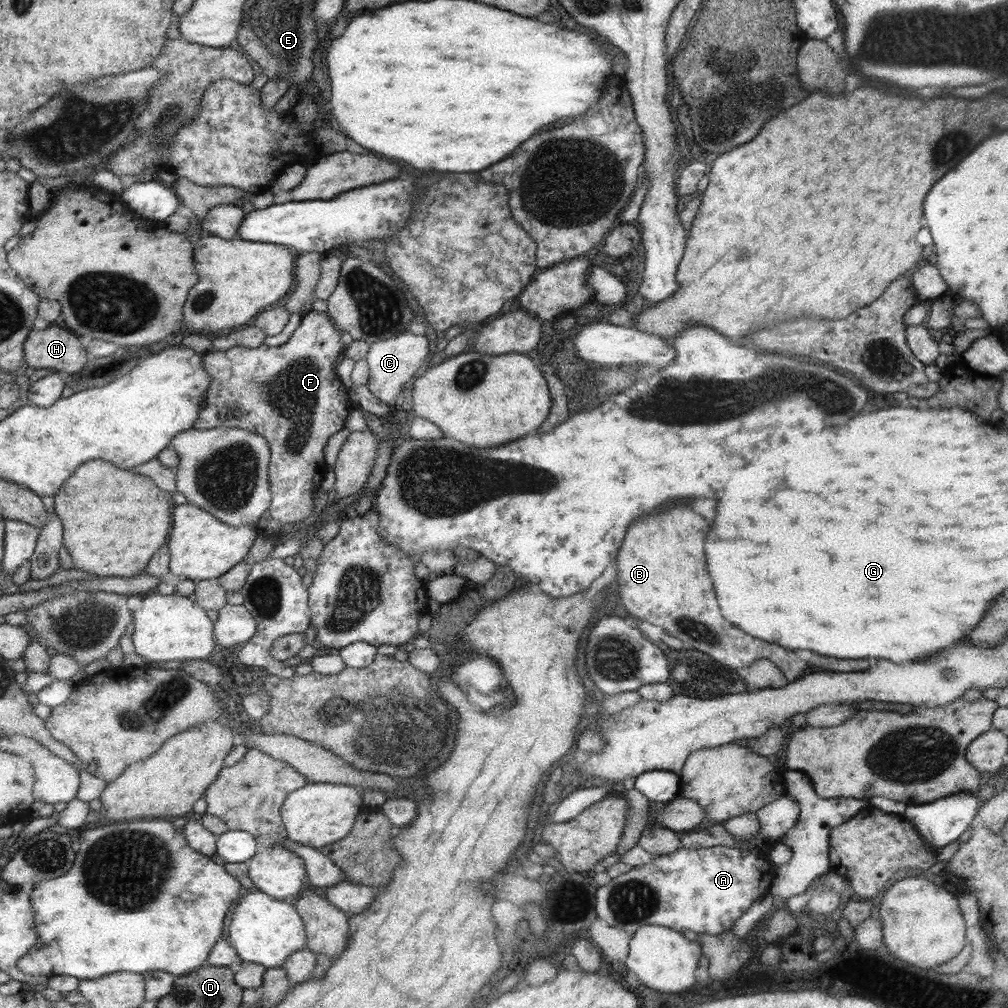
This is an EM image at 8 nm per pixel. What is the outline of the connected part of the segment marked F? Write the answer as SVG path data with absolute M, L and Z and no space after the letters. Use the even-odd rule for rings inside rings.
M307 311L293 330L287 342L268 347L233 347L224 351L203 353L204 371L211 376L212 383L200 404L199 415L192 424L194 429L235 427L259 432L268 441L271 462L268 464L268 481L271 484L272 500L268 508L271 518L285 524L298 524L311 514L313 490L319 486L325 474L323 446L331 434L343 428L343 418L349 408L347 392L335 371L336 358L343 350L341 334L337 326L328 319L326 313Z

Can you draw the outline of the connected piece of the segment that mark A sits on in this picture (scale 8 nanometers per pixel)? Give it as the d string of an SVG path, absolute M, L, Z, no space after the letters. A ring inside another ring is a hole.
M721 845L696 849L680 846L599 886L593 910L609 926L630 935L645 925L716 935L729 931L757 899L765 896L774 878L775 866L762 853Z

